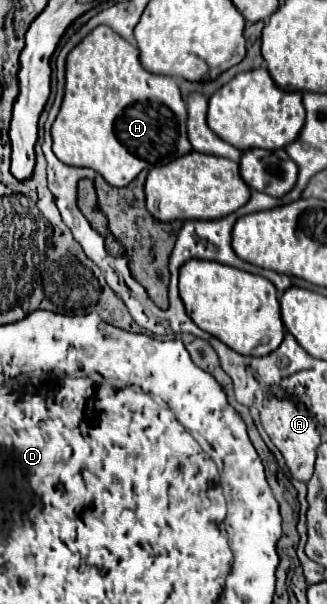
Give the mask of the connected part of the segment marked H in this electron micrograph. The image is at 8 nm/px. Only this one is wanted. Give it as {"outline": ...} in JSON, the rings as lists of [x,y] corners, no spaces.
{"outline":[[[96,26],[66,58],[66,90],[52,124],[52,140],[52,150],[60,162],[94,168],[118,188],[128,186],[144,168],[164,166],[192,150],[186,136],[186,104],[176,80],[148,72],[140,64],[138,48],[108,26]]]}

